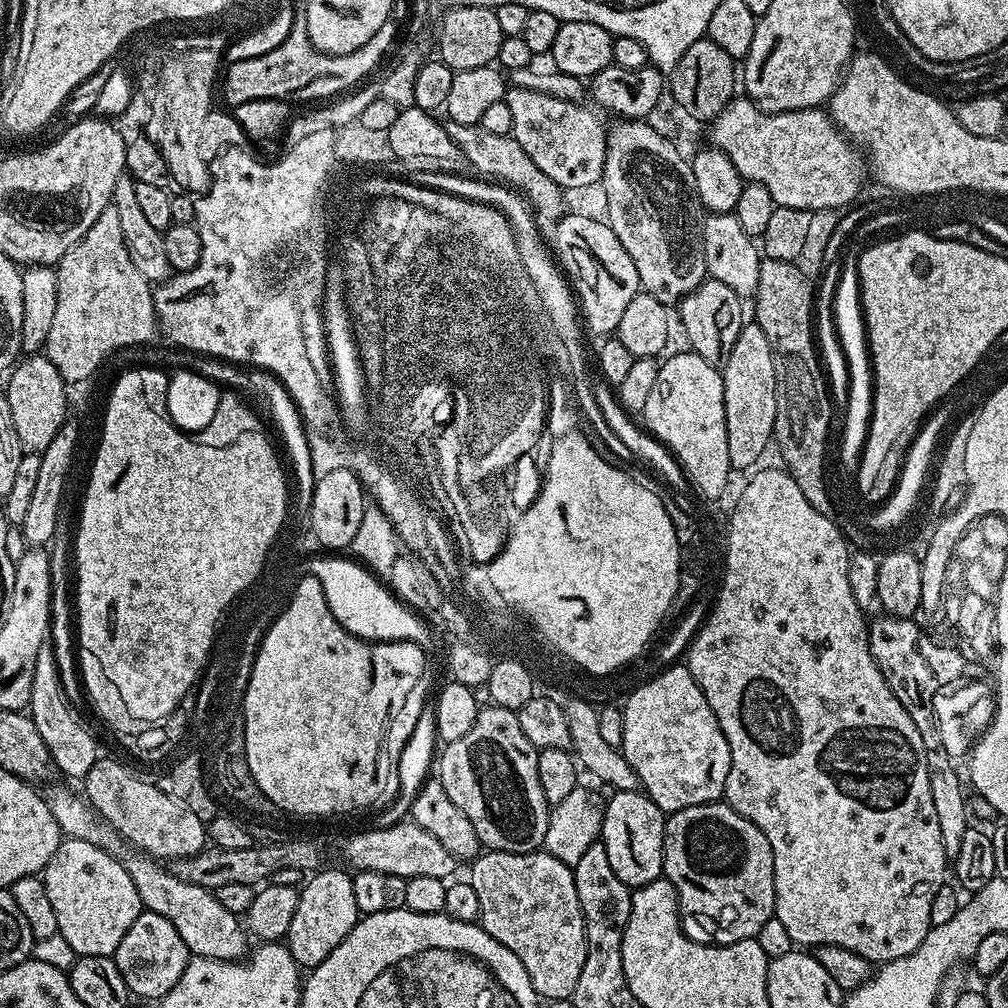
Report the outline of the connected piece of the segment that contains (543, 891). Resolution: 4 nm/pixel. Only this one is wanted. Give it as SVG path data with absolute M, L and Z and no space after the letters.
M484 850L471 861L470 868L470 882L478 893L480 927L526 966L537 997L569 999L578 986L582 962L586 962L584 919L572 868L543 850L526 854Z

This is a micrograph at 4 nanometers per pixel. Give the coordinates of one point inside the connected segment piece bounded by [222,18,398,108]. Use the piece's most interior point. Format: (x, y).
(289, 74)

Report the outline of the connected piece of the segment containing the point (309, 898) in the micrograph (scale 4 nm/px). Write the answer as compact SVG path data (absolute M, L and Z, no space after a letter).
M328 866L311 873L299 889L297 909L290 921L286 943L301 969L311 970L326 962L326 958L330 958L330 954L346 938L346 934L354 930L362 915L358 910L358 902L354 902L352 876L343 867L340 868Z

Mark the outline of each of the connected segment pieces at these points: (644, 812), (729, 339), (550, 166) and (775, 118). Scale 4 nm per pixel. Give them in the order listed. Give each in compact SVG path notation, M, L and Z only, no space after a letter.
M643 791L611 793L612 797L602 808L602 819L600 822L600 840L610 858L610 870L622 878L622 882L629 889L635 890L646 886L650 882L661 879L664 876L664 821L666 814L658 807Z
M708 278L689 292L678 305L680 324L684 327L684 336L688 339L687 347L698 353L706 362L722 366L730 358L730 350L734 350L734 342L738 342L740 329L746 323L741 297L737 296L730 286Z
M512 88L506 96L514 118L511 136L530 158L565 190L599 185L604 174L608 134L603 124L583 103L554 98L525 88Z
M733 98L725 108L716 115L716 119L711 121L712 140L711 147L722 150L726 154L726 158L730 158L730 162L734 162L734 166L738 170L738 174L745 182L761 184L766 186L766 190L770 190L770 198L774 198L776 205L782 208L797 208L798 210L806 210L814 213L827 208L838 208L841 210L847 209L846 206L860 192L860 187L864 184L864 172L866 176L866 160L858 151L855 144L837 128L831 115L823 107L818 108L803 108L802 110L794 110L793 112L763 112L756 101L747 98Z

